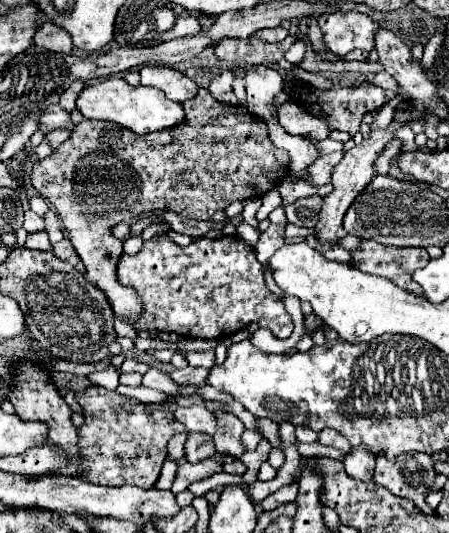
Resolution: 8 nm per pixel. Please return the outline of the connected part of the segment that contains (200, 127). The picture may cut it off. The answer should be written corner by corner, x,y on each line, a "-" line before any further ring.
199,89
197,97
187,101
185,113
187,121
181,125
149,135
135,135
133,131
107,121
81,121
75,125
71,137
53,151
53,155
35,163
31,173
35,191
55,207
75,251
85,263
85,279
107,295
113,311
123,321
131,321
141,315
141,299
137,299
133,289
125,289
117,281
115,269
117,257
123,253
123,243
109,233
115,223
125,221
133,225
139,221
139,215
149,211
175,211
189,219
207,221
215,211
223,211
233,201
265,195
287,177
289,153
271,143
265,121
251,115
245,107
219,103
209,95
207,89

